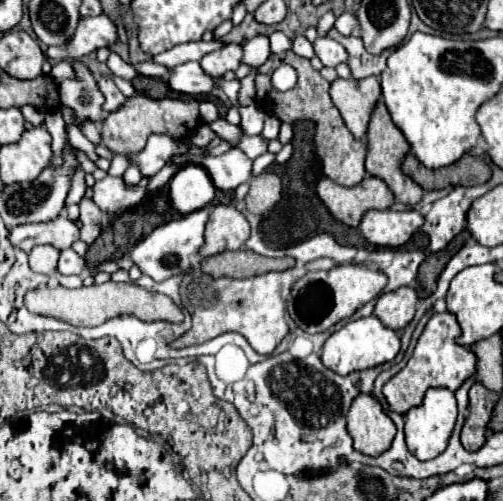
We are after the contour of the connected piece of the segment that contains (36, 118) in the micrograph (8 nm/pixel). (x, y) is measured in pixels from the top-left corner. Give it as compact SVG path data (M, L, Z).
M22 106L20 112L24 114L24 118L32 124L32 126L42 126L44 124L44 112L40 112L38 108L32 106Z

